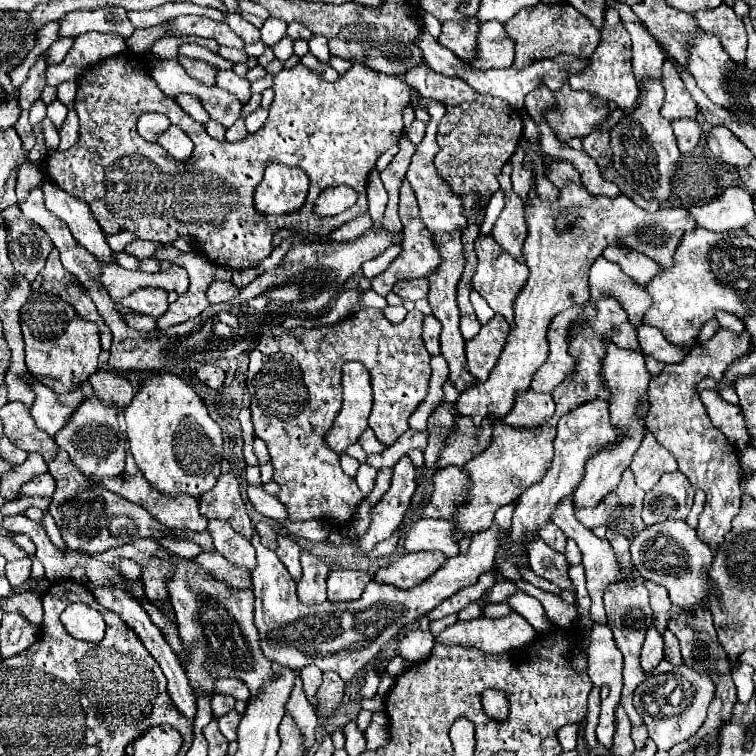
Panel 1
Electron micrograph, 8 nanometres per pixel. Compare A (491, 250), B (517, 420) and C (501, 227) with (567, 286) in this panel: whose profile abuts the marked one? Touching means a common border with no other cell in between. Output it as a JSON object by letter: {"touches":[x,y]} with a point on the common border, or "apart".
{"A":{"touches":[518,292]},"B":{"touches":[514,404]},"C":{"touches":[525,232]}}

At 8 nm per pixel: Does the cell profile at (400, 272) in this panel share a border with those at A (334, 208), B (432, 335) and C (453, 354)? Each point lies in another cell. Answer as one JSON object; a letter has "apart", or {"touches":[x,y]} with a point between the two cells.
{"A":"apart","B":"apart","C":{"touches":[424,226]}}

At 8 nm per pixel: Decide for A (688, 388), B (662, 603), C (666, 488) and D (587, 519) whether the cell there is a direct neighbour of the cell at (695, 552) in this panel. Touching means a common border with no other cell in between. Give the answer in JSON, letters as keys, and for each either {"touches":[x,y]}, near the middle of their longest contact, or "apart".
{"A":{"touches":[703,539]},"B":{"touches":[661,585]},"C":{"touches":[665,520]},"D":{"touches":[638,532]}}

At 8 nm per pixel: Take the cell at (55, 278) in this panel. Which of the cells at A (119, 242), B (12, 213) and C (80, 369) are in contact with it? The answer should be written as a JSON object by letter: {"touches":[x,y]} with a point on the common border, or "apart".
{"A":"apart","B":{"touches":[44,265]},"C":{"touches":[74,311]}}

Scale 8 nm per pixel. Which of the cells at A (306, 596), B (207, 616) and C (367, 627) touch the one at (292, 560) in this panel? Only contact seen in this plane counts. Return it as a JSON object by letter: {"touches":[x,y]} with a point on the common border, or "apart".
{"A":{"touches":[300,565]},"B":"apart","C":{"touches":[284,566]}}

